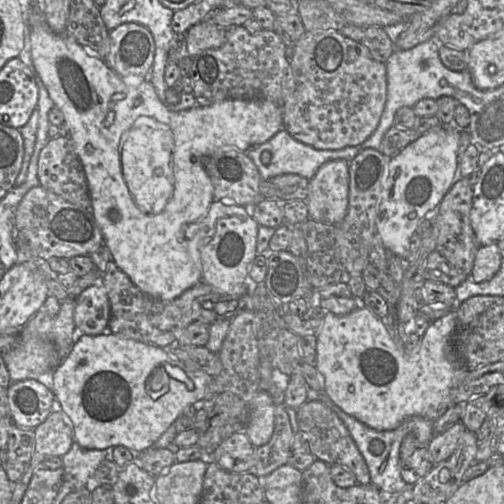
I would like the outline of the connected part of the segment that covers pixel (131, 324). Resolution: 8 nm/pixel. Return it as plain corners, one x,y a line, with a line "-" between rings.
111,259
107,269
102,273
101,284
106,290
110,305
108,331
161,348
167,348
173,343
177,343
180,331
192,322
197,321
210,326
216,320
232,320
246,306
245,297
230,297
220,294
203,281
170,301
151,298
133,284

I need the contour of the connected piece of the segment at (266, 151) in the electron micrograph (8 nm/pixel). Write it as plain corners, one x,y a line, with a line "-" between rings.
282,128
267,142
251,148
247,154
256,165
262,180
269,180
283,174
297,174
308,180
326,162
344,159
350,162
361,151
361,145
345,147
339,150
318,150
294,139

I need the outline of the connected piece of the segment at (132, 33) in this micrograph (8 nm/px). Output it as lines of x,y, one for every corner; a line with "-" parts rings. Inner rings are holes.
123,23
110,31
110,47
105,62
122,77
149,78
155,54
155,43
151,32
141,24

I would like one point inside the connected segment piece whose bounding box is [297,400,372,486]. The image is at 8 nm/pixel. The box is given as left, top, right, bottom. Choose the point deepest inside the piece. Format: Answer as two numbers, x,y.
330,441

